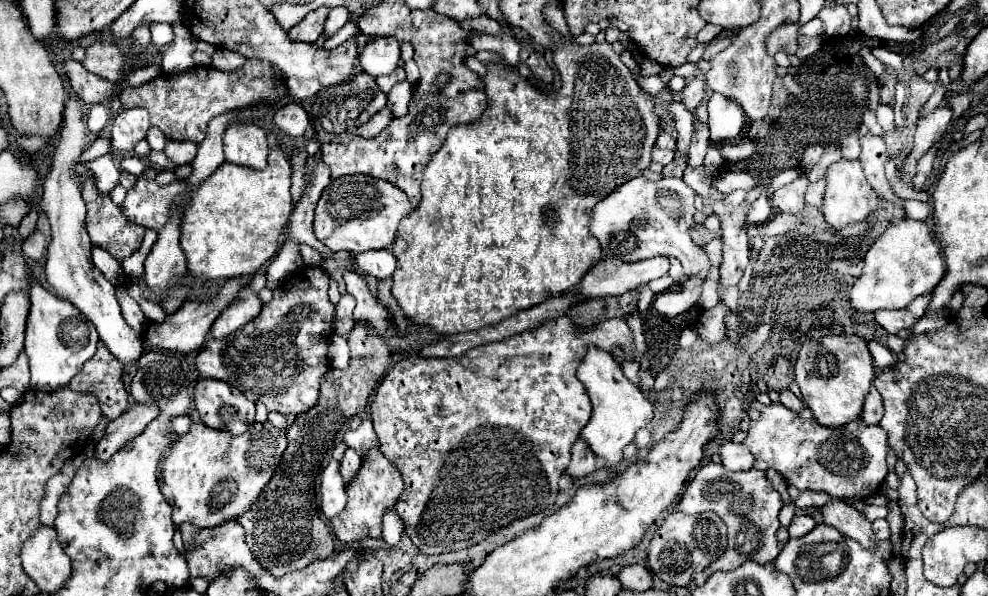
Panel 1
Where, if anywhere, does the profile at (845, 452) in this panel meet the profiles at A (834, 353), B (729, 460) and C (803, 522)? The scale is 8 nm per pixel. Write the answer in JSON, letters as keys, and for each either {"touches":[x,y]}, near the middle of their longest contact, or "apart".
{"A":{"touches":[828,426]},"B":{"touches":[749,450]},"C":"apart"}

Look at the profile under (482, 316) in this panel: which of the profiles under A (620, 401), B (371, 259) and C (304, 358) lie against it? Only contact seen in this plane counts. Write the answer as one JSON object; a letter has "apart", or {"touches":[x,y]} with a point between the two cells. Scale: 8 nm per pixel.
{"A":"apart","B":{"touches":[395,261]},"C":"apart"}

